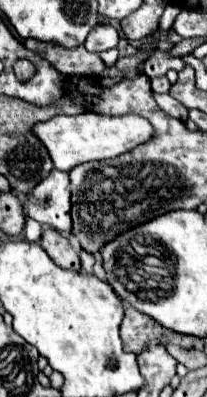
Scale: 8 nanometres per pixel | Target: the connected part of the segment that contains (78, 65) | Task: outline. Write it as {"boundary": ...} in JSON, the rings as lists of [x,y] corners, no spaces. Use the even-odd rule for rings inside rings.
{"boundary":[[[26,39],[24,45],[32,51],[38,51],[40,55],[44,55],[58,71],[68,73],[68,75],[96,77],[106,69],[100,55],[88,51],[84,45],[66,49],[66,47],[56,47],[56,43],[42,43],[38,39]]]}

